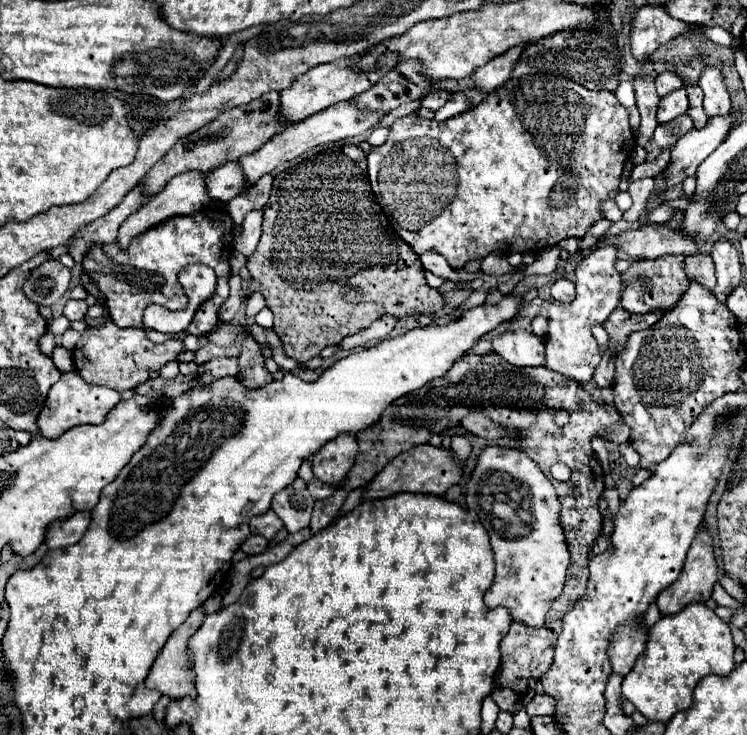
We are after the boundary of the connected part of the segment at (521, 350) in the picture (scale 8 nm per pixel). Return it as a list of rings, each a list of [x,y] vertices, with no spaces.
[[[529,330],[503,332],[493,338],[493,350],[513,366],[543,366],[545,344]]]

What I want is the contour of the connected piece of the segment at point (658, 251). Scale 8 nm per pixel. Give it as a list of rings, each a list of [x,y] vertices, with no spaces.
[[[647,224],[639,230],[627,230],[621,236],[609,238],[607,242],[639,260],[659,258],[665,254],[697,254],[697,244],[691,240],[691,236],[683,236],[665,224]]]

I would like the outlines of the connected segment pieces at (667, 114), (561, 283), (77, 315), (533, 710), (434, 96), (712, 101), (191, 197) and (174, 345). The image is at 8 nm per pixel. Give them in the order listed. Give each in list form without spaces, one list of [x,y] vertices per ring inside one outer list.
[[[685,88],[675,90],[675,92],[669,92],[669,94],[667,94],[665,98],[661,98],[661,102],[659,102],[657,120],[659,120],[659,124],[671,122],[671,120],[675,120],[677,116],[685,114],[687,108],[689,108],[689,102],[687,102],[687,92],[685,92]]]
[[[559,278],[553,284],[553,288],[551,288],[551,296],[557,302],[571,302],[575,298],[575,286],[573,286],[573,282],[567,280],[567,278]]]
[[[69,300],[67,304],[65,304],[65,316],[73,322],[73,320],[83,320],[85,318],[85,314],[87,314],[87,302],[83,302],[83,300]]]
[[[535,694],[529,698],[525,712],[533,718],[533,716],[553,716],[555,714],[555,700],[547,694]]]
[[[431,90],[425,98],[421,98],[421,106],[429,110],[439,110],[447,100],[449,100],[447,90]]]
[[[705,68],[699,78],[699,86],[705,92],[705,112],[707,116],[725,116],[731,112],[731,100],[725,86],[725,78],[717,68]]]
[[[185,172],[181,176],[175,176],[171,180],[171,184],[165,186],[165,190],[161,190],[157,196],[153,196],[149,200],[149,204],[145,204],[143,208],[139,208],[139,212],[135,212],[135,216],[131,216],[131,220],[127,220],[127,224],[123,224],[123,228],[119,228],[119,236],[117,236],[117,244],[121,250],[129,248],[129,240],[133,240],[135,236],[147,232],[149,228],[159,226],[163,220],[171,220],[171,216],[189,216],[193,212],[205,210],[213,200],[207,196],[207,188],[205,188],[205,172]]]
[[[107,318],[105,324],[97,328],[87,328],[75,350],[73,350],[73,360],[75,360],[75,370],[83,376],[85,382],[89,384],[99,384],[107,386],[117,392],[125,392],[129,388],[135,388],[137,384],[149,380],[151,372],[161,370],[167,362],[177,360],[179,354],[185,352],[183,340],[167,340],[165,344],[153,344],[147,340],[143,330],[135,328],[119,328],[113,324],[111,318]]]

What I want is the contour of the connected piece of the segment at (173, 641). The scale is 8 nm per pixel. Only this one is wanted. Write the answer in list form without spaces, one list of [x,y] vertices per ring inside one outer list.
[[[195,608],[187,622],[183,622],[167,640],[161,654],[157,656],[149,676],[147,686],[159,690],[161,694],[167,694],[169,698],[183,698],[183,696],[195,696],[193,688],[193,672],[189,670],[189,638],[201,628],[205,618],[203,608]]]

